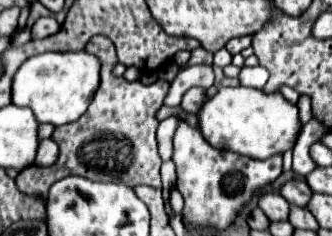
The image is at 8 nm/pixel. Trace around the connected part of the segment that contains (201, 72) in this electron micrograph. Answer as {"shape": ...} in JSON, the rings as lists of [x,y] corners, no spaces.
{"shape":[[[192,65],[192,67],[184,67],[180,69],[180,73],[176,75],[176,79],[170,85],[170,95],[166,99],[166,105],[176,107],[182,99],[182,95],[192,89],[192,87],[212,87],[214,85],[214,69],[212,65]]]}

